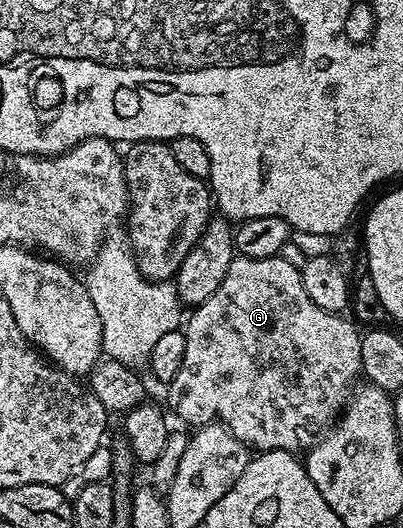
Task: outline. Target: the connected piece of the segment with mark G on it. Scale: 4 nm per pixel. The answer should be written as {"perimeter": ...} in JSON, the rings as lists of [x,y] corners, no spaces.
{"perimeter":[[[281,256],[277,258],[234,257],[232,264],[228,264],[228,273],[224,275],[224,280],[220,280],[220,288],[216,288],[216,292],[212,292],[212,296],[208,296],[208,300],[204,300],[204,304],[193,307],[191,314],[194,315],[191,318],[189,315],[184,326],[186,335],[184,364],[180,364],[180,372],[176,372],[176,376],[168,383],[167,390],[170,391],[167,392],[166,398],[170,401],[175,416],[180,421],[187,422],[190,428],[208,426],[212,422],[219,421],[222,425],[227,426],[241,442],[245,442],[255,451],[297,451],[299,449],[297,447],[298,433],[301,430],[314,430],[317,426],[322,426],[321,428],[329,427],[341,415],[352,393],[352,387],[359,381],[357,378],[360,378],[362,374],[362,361],[360,360],[362,334],[359,327],[349,317],[346,319],[346,316],[342,314],[333,314],[324,308],[319,308],[308,297],[308,292],[304,292],[301,270],[292,268],[292,264],[288,264],[288,260],[284,260]]]}

